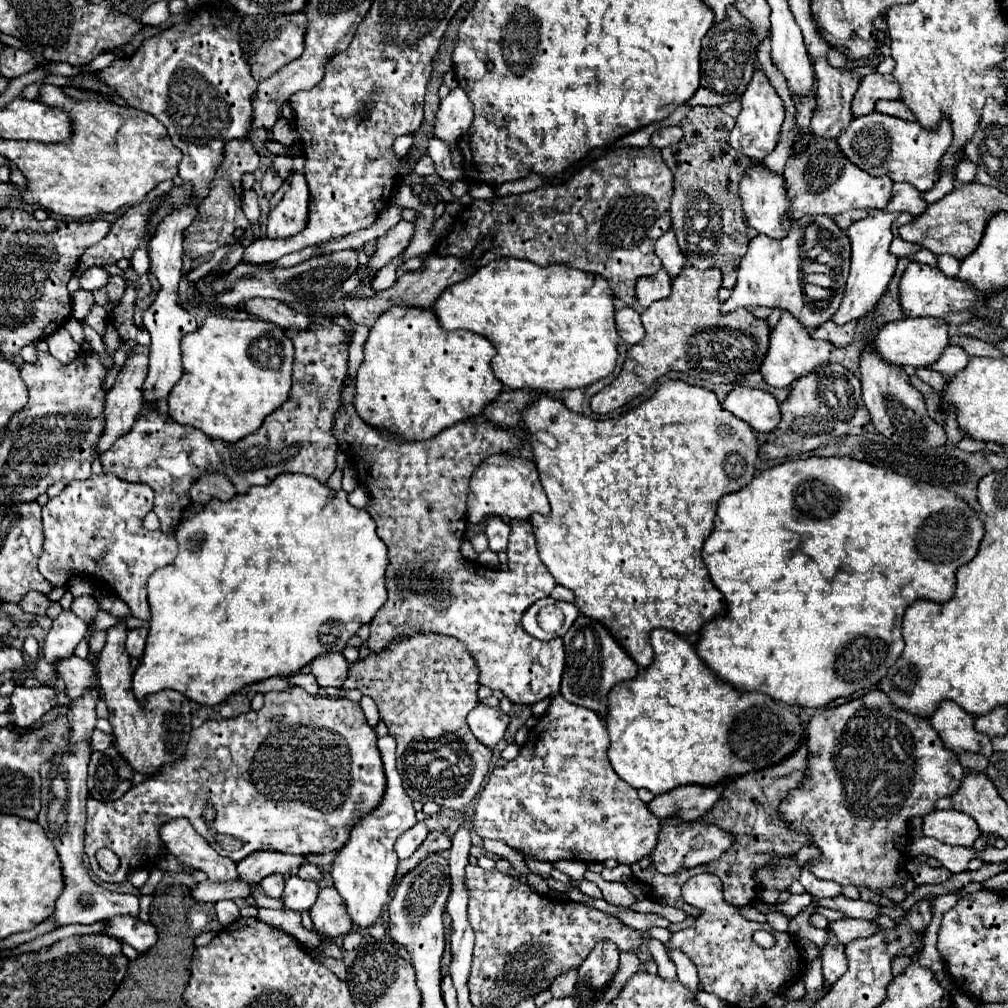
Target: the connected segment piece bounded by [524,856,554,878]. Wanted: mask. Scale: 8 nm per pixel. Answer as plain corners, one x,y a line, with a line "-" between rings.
524,856
524,858
526,858
526,862
528,862
528,866
530,866
530,870
532,870
534,874
540,874
540,876
544,876
544,878
550,878
550,872
554,870
552,864
544,864
544,862
532,860
532,858
528,858
528,856

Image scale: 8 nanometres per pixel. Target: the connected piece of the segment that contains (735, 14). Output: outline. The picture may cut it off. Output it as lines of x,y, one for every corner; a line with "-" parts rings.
734,4
726,8
726,18
722,24
714,24
708,36
702,40
702,80
696,94
686,102
692,106
722,106
726,102
740,100
744,88
752,80
752,72
756,68
756,48
758,38
754,28
746,16
738,12

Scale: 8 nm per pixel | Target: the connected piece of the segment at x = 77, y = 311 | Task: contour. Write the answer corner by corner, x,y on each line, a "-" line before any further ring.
88,290
74,292
72,294
72,316
82,322
86,318
86,314
88,314
88,310
90,310
92,304
94,304
92,292
88,292

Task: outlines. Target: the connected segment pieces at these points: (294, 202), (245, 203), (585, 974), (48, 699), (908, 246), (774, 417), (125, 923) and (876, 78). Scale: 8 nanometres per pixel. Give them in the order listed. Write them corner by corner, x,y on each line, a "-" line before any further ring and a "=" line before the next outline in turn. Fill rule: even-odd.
298,172
292,176
292,186
280,200
276,208
270,210
266,236
268,238
290,238
300,234
308,224
308,204
310,204
310,190
=
244,190
242,194
242,208
248,220
256,220
258,218
258,196
254,190
=
600,940
588,958
578,968
578,984
576,994
586,1000
588,996
596,996
606,982
618,972
618,946
612,940
=
16,680
16,688
10,696
10,706
13,723
20,728
28,728
56,706
56,692
50,686
26,688
20,680
=
896,236
896,238
892,240
892,252
894,252
898,258
902,258
902,256
914,256
914,254
920,252
920,250
922,250
922,246
912,244
912,242
906,242
906,240
900,240
900,236
=
734,386
722,406
750,424
754,432
772,432
780,422
780,406
768,390
=
112,916
100,932
102,936
130,944
140,954
158,942
158,930
152,922
142,922
138,916
=
878,72
864,76
856,94
854,94
854,100
852,100
854,116
872,112
876,100
880,100
880,98
886,98
886,100
900,98
900,90
898,90
894,76
892,74
878,74

